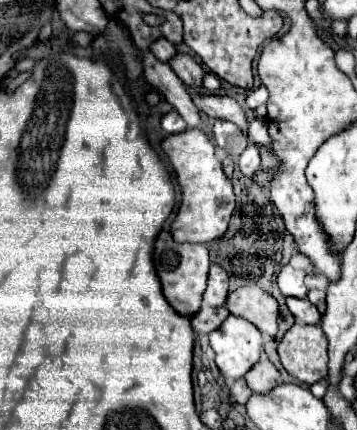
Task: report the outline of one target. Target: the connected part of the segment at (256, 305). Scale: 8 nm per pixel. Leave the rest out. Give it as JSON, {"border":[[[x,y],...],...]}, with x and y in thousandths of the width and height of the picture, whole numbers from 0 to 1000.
{"border":[[[717,663],[650,677],[639,686],[633,719],[661,737],[683,737],[711,751],[734,779],[768,784],[779,774],[779,700]]]}

